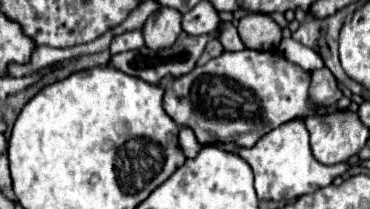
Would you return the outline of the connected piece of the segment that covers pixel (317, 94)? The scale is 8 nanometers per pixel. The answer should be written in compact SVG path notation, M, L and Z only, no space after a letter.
M319 68L311 72L311 102L315 106L335 106L339 102L339 98L343 96L343 92L337 86L335 76L327 70L327 68Z

